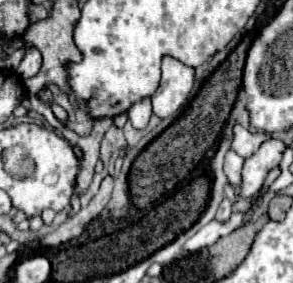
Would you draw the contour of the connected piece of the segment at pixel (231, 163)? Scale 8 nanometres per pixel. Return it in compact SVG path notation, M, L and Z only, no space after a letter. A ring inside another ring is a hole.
M229 151L225 157L225 173L229 183L235 187L241 185L241 167L243 167L243 157L239 157L235 151Z

